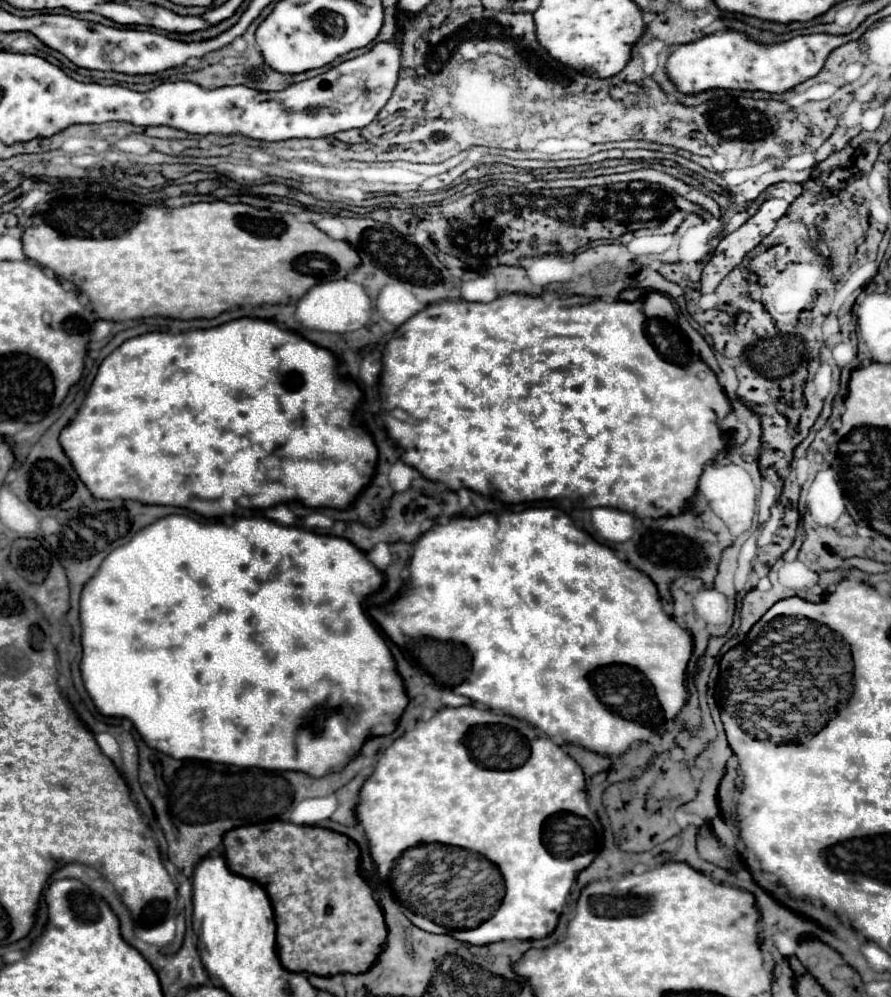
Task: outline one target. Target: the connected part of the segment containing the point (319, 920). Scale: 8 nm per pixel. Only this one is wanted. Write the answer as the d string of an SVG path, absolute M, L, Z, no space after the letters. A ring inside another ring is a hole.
M273 821L267 825L247 825L247 827L237 827L225 833L223 837L225 843L225 859L227 865L233 873L243 875L247 879L253 879L257 883L261 883L273 903L273 911L275 911L275 923L277 923L277 951L281 957L281 963L287 971L297 971L297 973L309 973L309 975L321 975L321 977L329 977L329 975L339 975L339 973L365 973L367 969L371 969L375 965L375 961L379 959L379 953L383 951L383 945L387 941L387 923L385 923L385 915L383 909L379 905L379 901L373 897L373 891L369 887L369 883L363 879L361 869L359 869L359 847L353 839L349 839L347 835L341 835L337 831L331 829L323 829L323 827L309 827L309 825L295 825L295 823L283 823L283 821ZM331 899L333 899L333 911L327 913L327 907L331 907Z

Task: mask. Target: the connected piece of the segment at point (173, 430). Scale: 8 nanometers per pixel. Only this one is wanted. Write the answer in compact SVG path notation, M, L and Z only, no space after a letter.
M235 319L223 323L213 329L195 329L177 335L169 333L145 333L125 341L117 347L101 365L95 375L95 381L87 393L83 407L77 413L77 419L71 421L61 431L61 447L71 459L73 467L77 465L79 479L89 487L89 491L97 499L133 499L145 505L173 505L195 511L203 517L223 517L235 513L239 507L243 509L269 509L281 503L299 501L305 507L313 509L347 509L355 503L357 495L371 483L377 467L377 447L373 435L365 431L361 425L353 423L353 413L363 401L363 393L359 391L357 383L339 377L337 373L337 359L333 353L293 331L281 329L279 325L265 321L265 319Z

